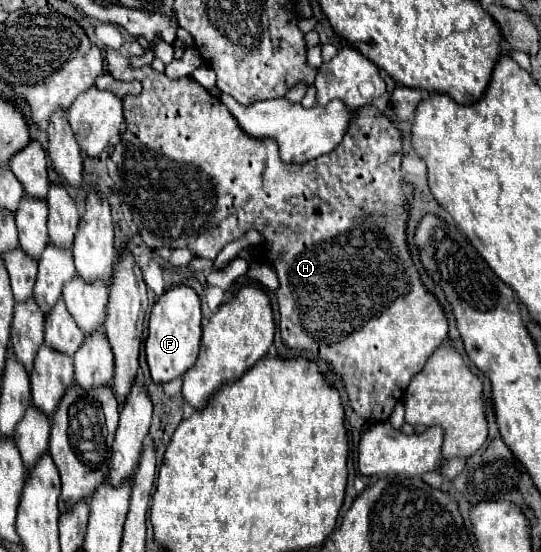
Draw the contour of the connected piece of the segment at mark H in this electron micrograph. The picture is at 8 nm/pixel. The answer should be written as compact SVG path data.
M130 41L124 43L120 49L106 49L106 63L108 63L108 71L112 73L114 79L120 81L132 81L138 79L142 83L142 93L140 95L128 95L124 99L124 119L126 119L126 133L122 135L122 141L114 147L112 159L118 163L120 169L120 179L122 179L122 187L120 187L120 197L122 201L126 201L132 209L134 221L140 223L142 231L142 239L150 249L158 249L158 247L188 247L196 253L196 257L208 257L214 259L220 249L230 243L236 241L238 237L244 235L244 231L250 229L258 229L262 233L262 243L264 243L264 259L272 263L272 267L278 273L280 279L280 287L276 291L278 297L278 309L280 309L280 319L282 319L282 339L284 343L298 351L310 351L314 357L322 359L324 363L330 363L334 367L334 371L344 379L346 391L348 391L348 399L350 405L354 407L354 411L358 411L366 421L376 421L378 417L378 409L380 409L380 419L378 421L386 421L394 409L394 405L402 399L404 389L408 387L410 379L420 373L420 369L424 367L426 359L444 343L446 335L448 335L448 321L444 315L442 305L436 301L436 297L424 287L420 273L412 261L412 253L406 241L406 223L408 223L408 215L410 215L410 205L412 205L412 193L414 193L414 185L408 183L402 175L402 131L392 123L392 119L388 119L386 115L380 115L376 107L366 105L358 111L356 119L352 121L344 141L330 151L328 155L316 157L312 161L304 161L304 163L284 163L280 159L278 147L274 139L256 139L256 137L248 137L242 127L238 125L238 121L232 117L232 113L226 109L226 105L214 97L212 93L208 93L200 83L196 83L194 79L168 79L164 73L154 71L152 67L142 67L142 69L132 69L128 65L130 57L134 55L142 55L144 47L138 41Z

